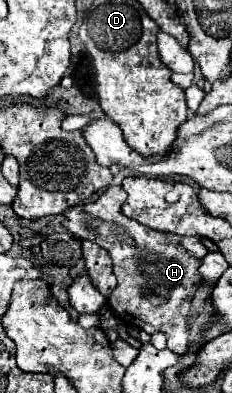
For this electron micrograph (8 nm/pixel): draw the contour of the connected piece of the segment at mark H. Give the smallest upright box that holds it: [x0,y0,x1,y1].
[64,185,202,355]

